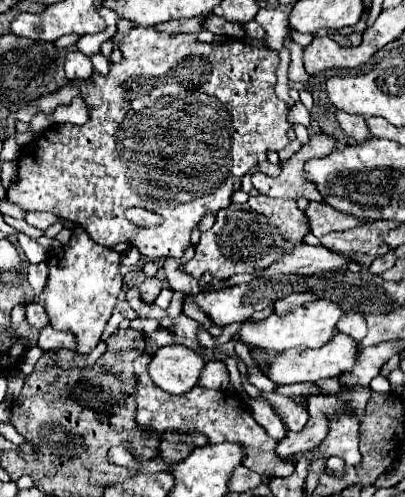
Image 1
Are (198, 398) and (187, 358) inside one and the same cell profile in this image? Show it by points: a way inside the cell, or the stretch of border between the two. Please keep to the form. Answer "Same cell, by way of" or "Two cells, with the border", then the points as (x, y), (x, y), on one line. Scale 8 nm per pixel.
Two cells, with the border (154, 354), (153, 360), (149, 363), (149, 375), (161, 389), (175, 395), (186, 395), (189, 394), (189, 391), (198, 387)

